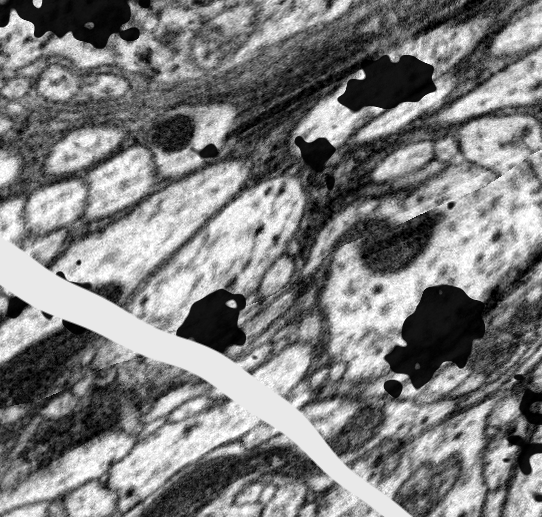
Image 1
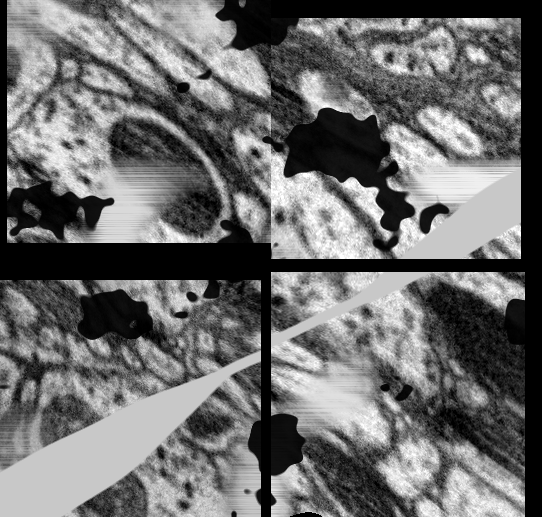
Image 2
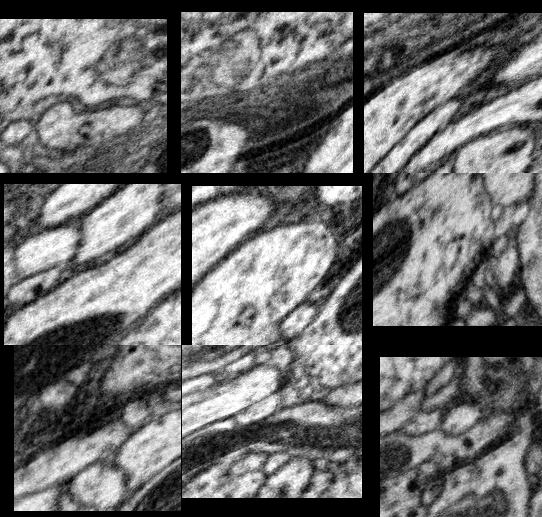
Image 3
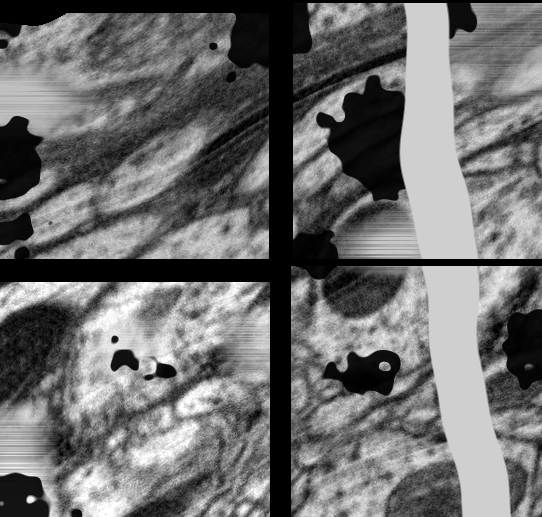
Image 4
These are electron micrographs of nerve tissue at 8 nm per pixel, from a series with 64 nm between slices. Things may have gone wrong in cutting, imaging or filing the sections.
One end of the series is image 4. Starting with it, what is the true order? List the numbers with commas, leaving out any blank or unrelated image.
4, 2, 3, 1

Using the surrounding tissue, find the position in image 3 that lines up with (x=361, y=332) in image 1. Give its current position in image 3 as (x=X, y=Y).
(x=328, y=349)

